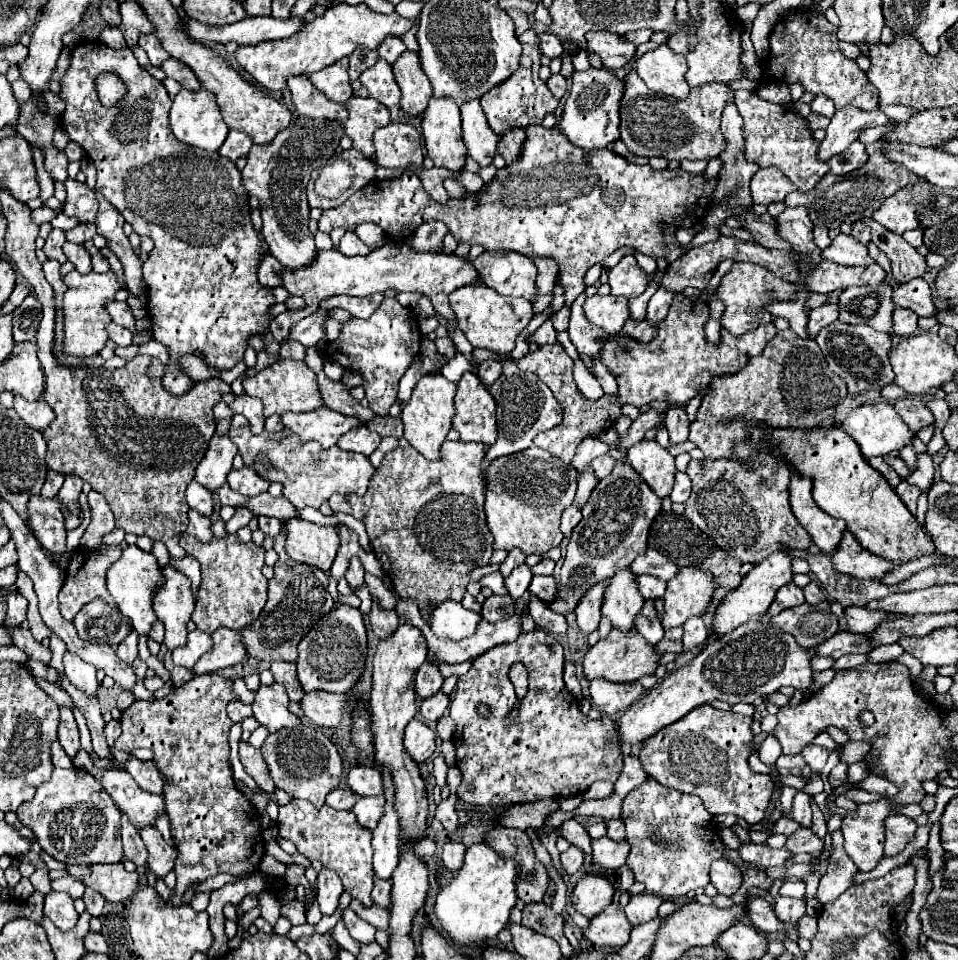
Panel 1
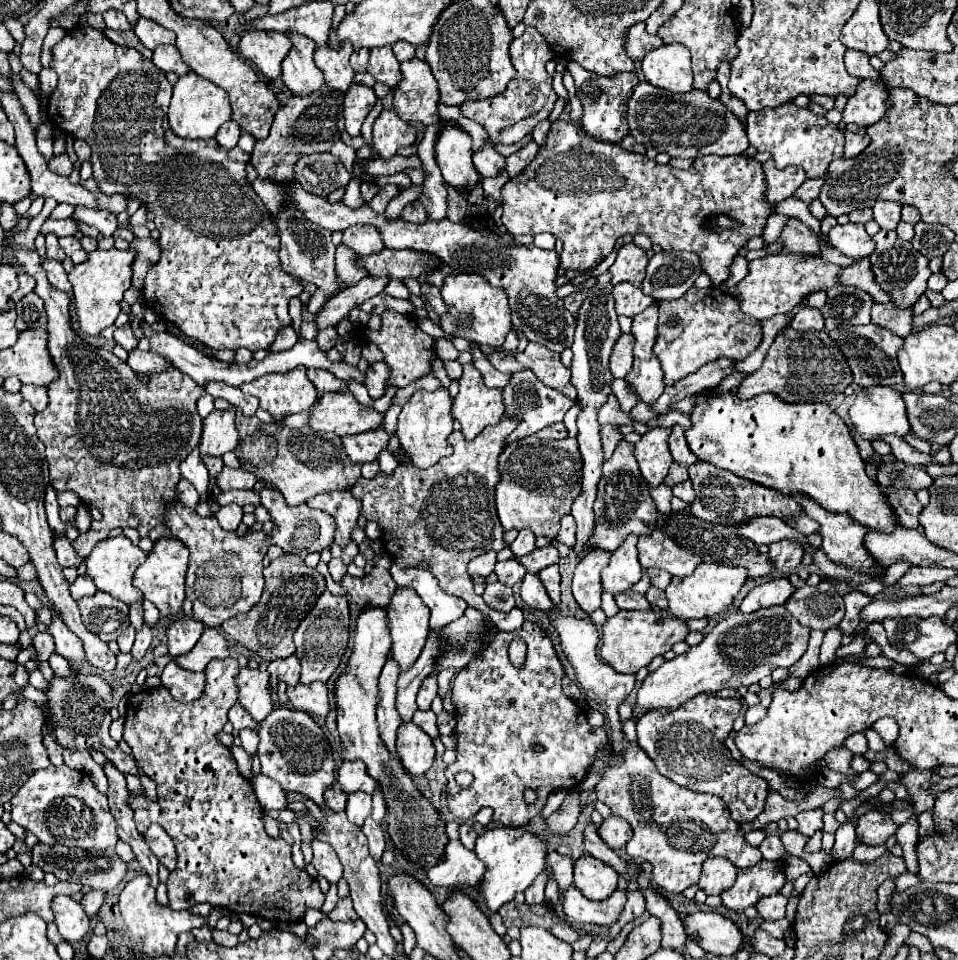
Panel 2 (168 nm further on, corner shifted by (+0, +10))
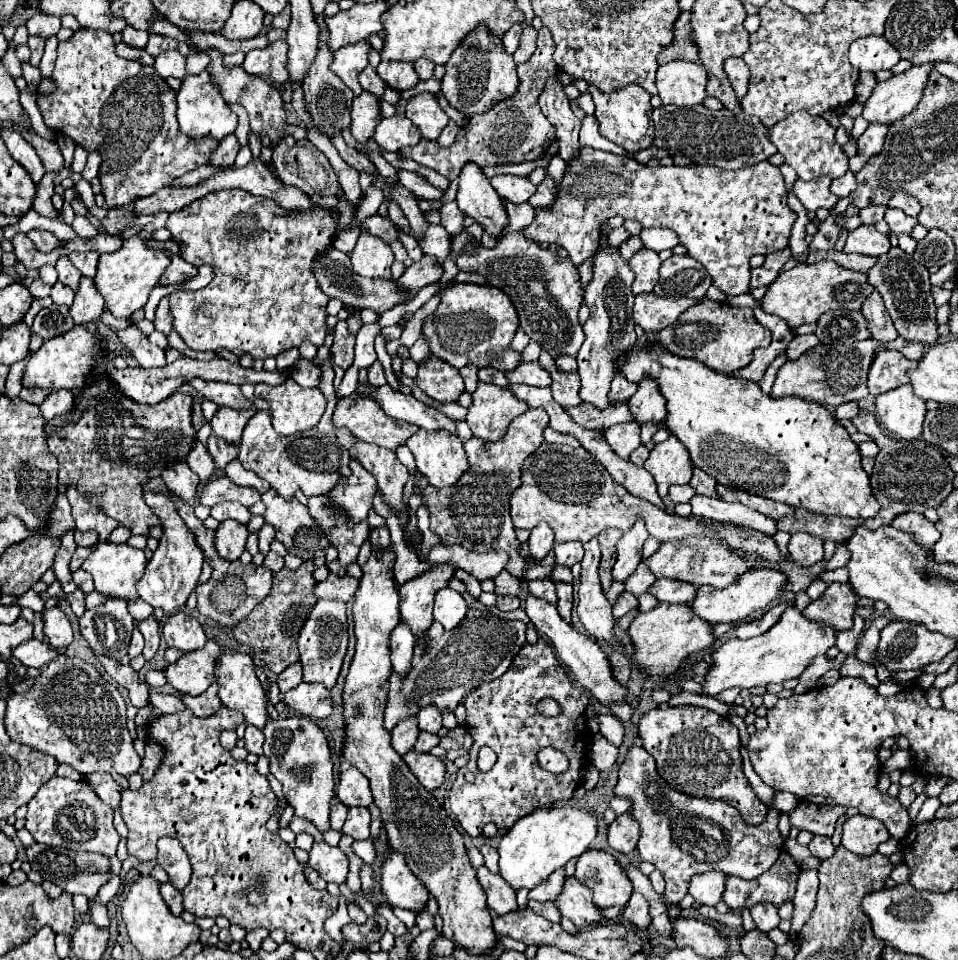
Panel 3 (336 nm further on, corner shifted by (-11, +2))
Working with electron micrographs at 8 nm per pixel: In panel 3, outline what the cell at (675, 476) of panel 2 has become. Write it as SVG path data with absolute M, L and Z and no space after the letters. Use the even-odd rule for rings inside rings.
M690 484L672 486L672 490L670 490L670 498L672 498L674 504L676 504L676 502L690 502L692 496L694 496L694 490L692 490Z

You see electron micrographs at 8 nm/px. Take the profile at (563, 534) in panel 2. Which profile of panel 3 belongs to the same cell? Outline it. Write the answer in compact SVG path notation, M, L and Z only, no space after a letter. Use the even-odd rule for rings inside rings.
M562 542L562 544L554 544L554 556L556 556L556 564L564 564L568 568L572 568L576 562L582 560L582 544L580 542Z

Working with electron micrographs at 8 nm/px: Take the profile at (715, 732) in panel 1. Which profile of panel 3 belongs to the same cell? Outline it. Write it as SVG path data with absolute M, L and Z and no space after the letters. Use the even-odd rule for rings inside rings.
M668 706L668 708L654 708L644 714L638 722L638 736L642 738L644 750L656 760L656 770L662 780L666 780L674 790L684 792L688 796L700 798L718 798L728 802L730 806L738 808L746 824L756 824L764 820L768 806L754 794L750 788L744 772L742 772L742 756L740 756L740 736L736 726L732 726L724 716L698 706Z

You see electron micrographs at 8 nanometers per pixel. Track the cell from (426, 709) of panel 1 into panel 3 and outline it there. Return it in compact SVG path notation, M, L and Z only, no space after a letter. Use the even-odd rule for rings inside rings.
M420 732L414 750L416 752L430 752L434 746L438 746L438 742L440 742L440 738L436 734L424 734L424 732Z

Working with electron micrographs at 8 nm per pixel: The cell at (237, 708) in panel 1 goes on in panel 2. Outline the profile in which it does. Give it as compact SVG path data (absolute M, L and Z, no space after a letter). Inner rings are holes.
M241 704L231 706L231 710L229 710L229 722L233 724L233 728L235 728L235 730L255 728L255 726L257 726L257 722L253 722L251 714L249 714L249 712L245 712L245 708L243 708Z

